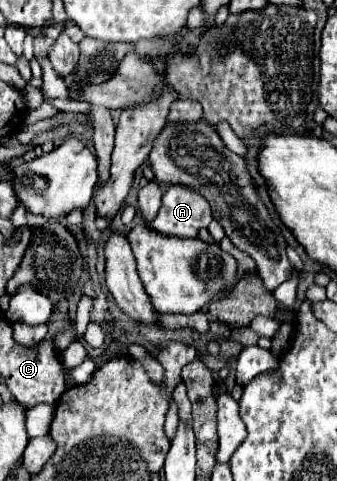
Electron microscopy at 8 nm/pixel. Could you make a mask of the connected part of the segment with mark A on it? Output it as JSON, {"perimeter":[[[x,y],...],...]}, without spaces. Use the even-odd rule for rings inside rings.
{"perimeter":[[[174,183],[164,193],[162,207],[148,227],[164,237],[198,237],[198,229],[212,221],[210,203],[194,187]]]}

